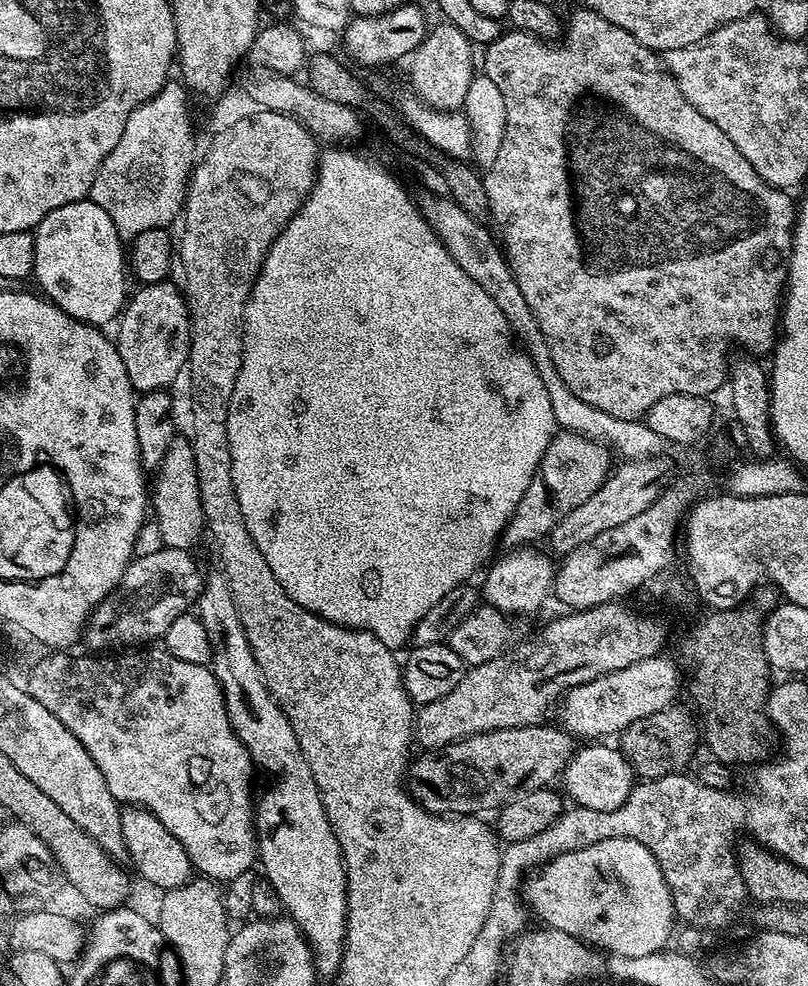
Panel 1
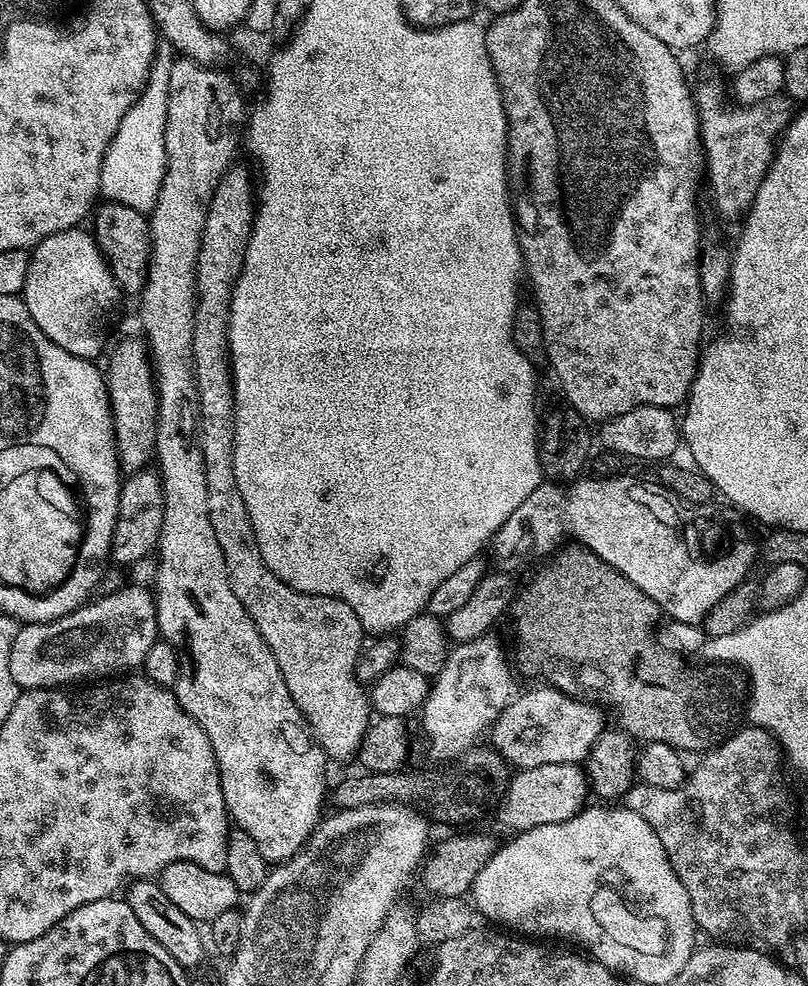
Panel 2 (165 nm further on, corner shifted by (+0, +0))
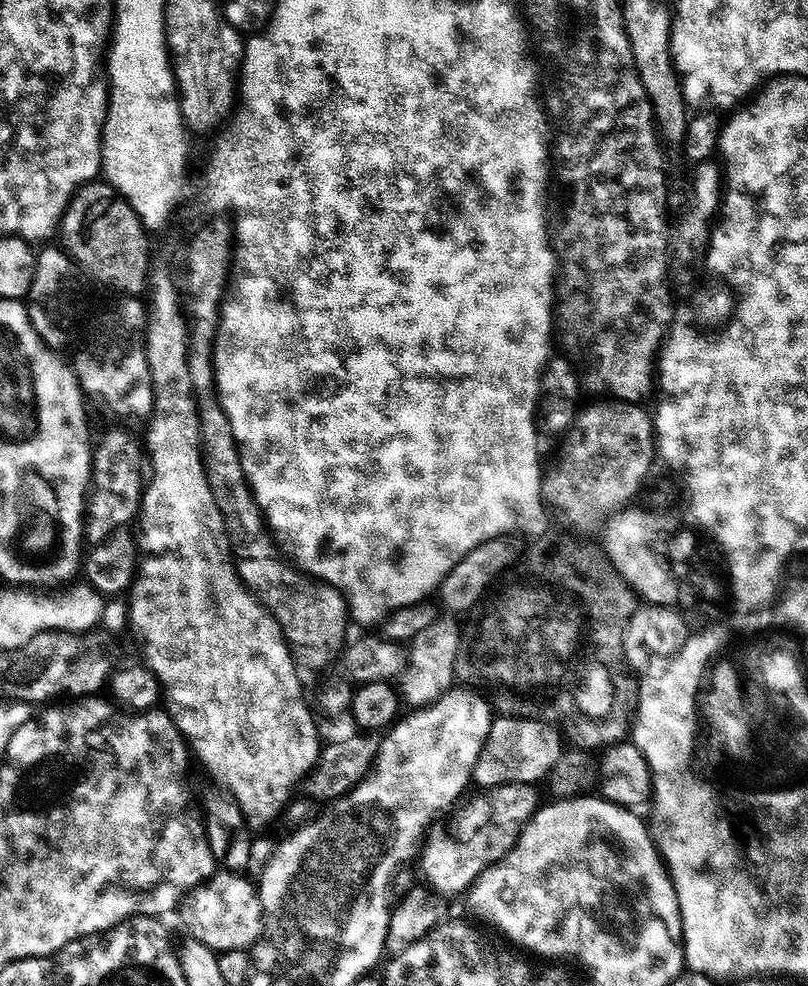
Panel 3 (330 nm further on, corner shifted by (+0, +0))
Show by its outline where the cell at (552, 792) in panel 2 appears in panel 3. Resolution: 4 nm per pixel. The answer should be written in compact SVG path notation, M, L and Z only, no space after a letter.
M500 784L461 799L447 818L437 819L429 827L422 841L418 861L423 883L440 898L467 893L491 864L498 863L514 847L524 825L536 813L536 790L530 784Z

